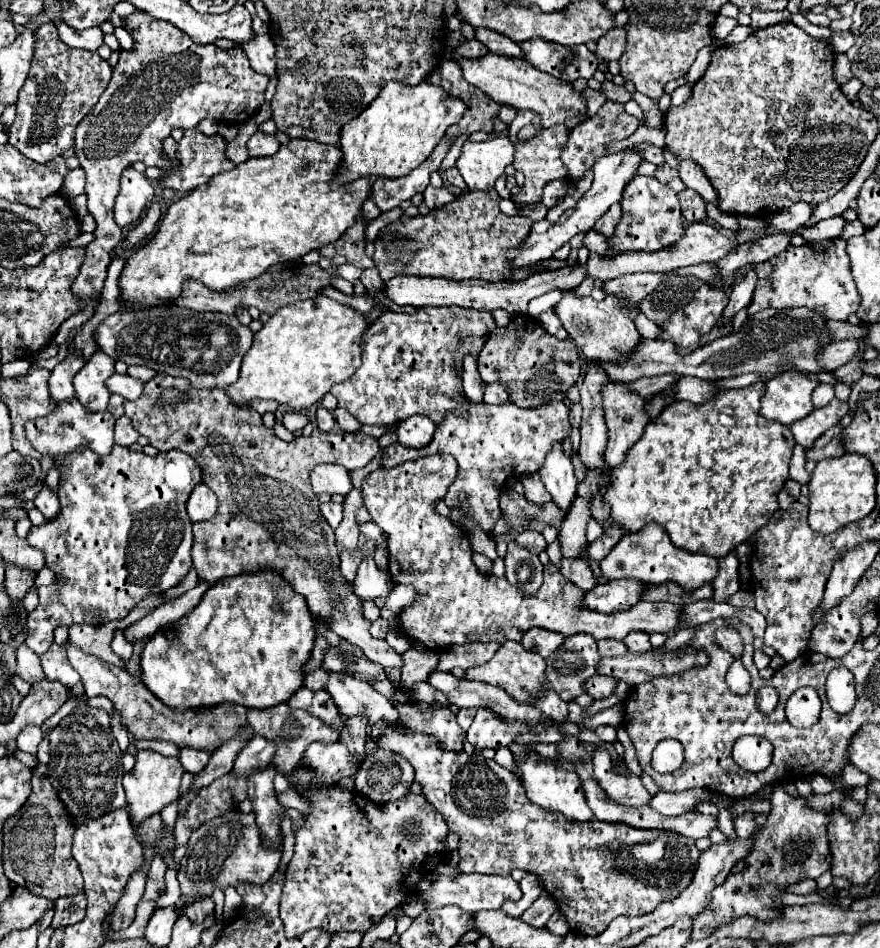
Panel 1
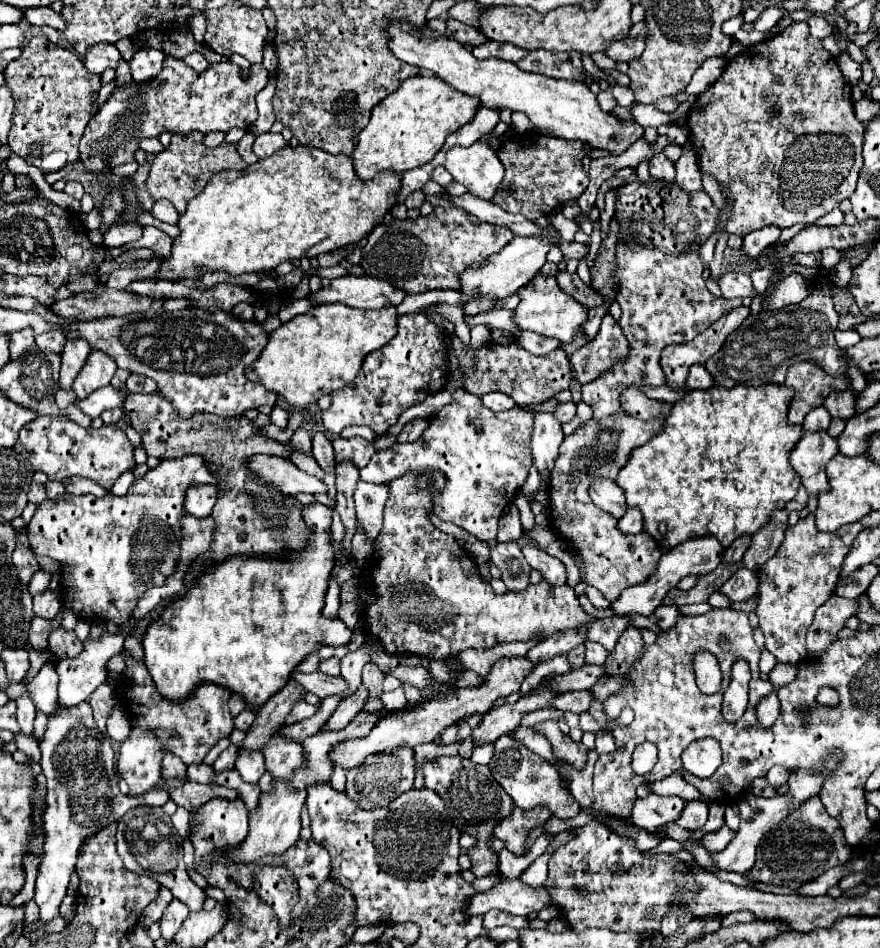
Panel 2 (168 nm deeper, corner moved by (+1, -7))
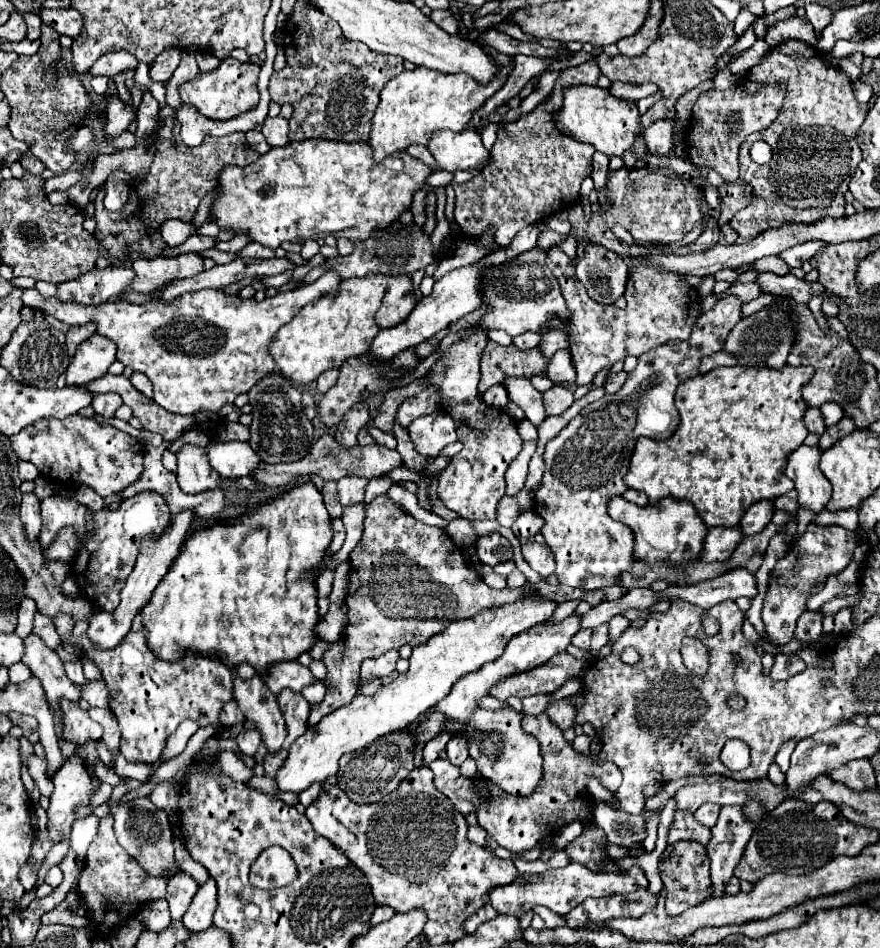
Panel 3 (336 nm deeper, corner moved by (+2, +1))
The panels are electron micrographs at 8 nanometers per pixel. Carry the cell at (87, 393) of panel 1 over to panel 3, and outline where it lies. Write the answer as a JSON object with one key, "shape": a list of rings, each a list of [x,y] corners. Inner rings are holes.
{"shape":[[[91,335],[87,341],[83,341],[71,359],[67,367],[67,385],[83,387],[97,377],[105,375],[109,365],[115,361],[117,345],[111,339],[105,339],[103,335]]]}

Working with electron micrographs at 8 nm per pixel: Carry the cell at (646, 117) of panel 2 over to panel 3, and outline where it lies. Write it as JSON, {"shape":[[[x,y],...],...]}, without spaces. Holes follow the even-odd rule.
{"shape":[[[615,81],[615,83],[611,83],[611,87],[609,87],[609,93],[613,93],[613,97],[617,97],[617,99],[625,99],[625,101],[633,101],[633,103],[637,103],[637,101],[643,99],[643,97],[655,95],[657,91],[659,91],[659,89],[657,89],[657,85],[653,85],[653,83],[627,85],[627,83]]]}

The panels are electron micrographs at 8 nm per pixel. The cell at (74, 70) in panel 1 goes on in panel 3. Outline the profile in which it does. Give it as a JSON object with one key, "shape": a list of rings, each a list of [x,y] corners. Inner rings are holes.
{"shape":[[[19,55],[17,61],[3,73],[1,79],[1,91],[5,93],[5,99],[11,107],[11,119],[7,127],[11,129],[13,137],[19,141],[25,141],[29,145],[29,151],[39,157],[49,171],[55,175],[61,175],[73,167],[77,161],[77,155],[67,149],[73,133],[77,133],[79,127],[85,125],[87,113],[91,109],[91,97],[87,89],[83,87],[77,73],[67,69],[65,59],[57,59],[53,63],[55,81],[45,83],[43,73],[49,71],[45,63],[41,61],[41,55]]]}

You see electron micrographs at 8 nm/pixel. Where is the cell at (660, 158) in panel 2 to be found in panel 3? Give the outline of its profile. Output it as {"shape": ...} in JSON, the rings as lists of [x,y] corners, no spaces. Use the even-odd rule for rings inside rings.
{"shape":[[[655,121],[647,131],[645,131],[645,143],[651,155],[665,157],[673,149],[673,123],[671,121]]]}

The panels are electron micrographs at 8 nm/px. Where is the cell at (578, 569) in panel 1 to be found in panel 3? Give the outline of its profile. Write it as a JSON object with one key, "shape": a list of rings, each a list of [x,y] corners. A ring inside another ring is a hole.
{"shape":[[[527,541],[521,545],[521,551],[531,569],[535,569],[541,577],[549,577],[555,571],[555,557],[547,545]]]}

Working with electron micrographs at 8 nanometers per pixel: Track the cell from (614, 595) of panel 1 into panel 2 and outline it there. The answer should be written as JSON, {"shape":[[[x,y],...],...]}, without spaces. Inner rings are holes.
{"shape":[[[698,537],[694,541],[684,541],[674,549],[666,549],[658,561],[654,575],[648,577],[644,583],[622,591],[622,597],[616,603],[612,603],[612,611],[616,615],[628,615],[628,613],[652,615],[654,609],[660,605],[660,601],[666,597],[666,593],[674,589],[682,577],[688,577],[688,575],[698,577],[698,573],[688,573],[688,571],[714,571],[722,563],[722,553],[724,553],[724,547],[718,545],[718,539],[714,537]]]}

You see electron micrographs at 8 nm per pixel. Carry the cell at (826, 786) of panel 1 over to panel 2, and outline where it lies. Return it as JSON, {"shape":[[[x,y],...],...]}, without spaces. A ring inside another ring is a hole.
{"shape":[[[812,797],[806,805],[800,805],[794,813],[790,813],[786,821],[780,821],[774,829],[770,829],[766,837],[762,837],[758,843],[756,865],[752,867],[748,879],[752,883],[778,885],[796,891],[800,885],[812,881],[816,875],[822,875],[826,869],[848,863],[850,853],[852,847],[846,845],[838,821],[826,813],[820,797]]]}

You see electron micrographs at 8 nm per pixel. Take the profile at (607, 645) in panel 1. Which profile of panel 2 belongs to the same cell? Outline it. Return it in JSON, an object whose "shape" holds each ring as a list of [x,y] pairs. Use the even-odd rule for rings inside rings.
{"shape":[[[586,641],[586,651],[584,651],[584,657],[586,657],[586,663],[592,663],[592,665],[602,665],[602,661],[606,661],[608,653],[606,649],[602,649],[602,645],[594,643],[594,641]]]}

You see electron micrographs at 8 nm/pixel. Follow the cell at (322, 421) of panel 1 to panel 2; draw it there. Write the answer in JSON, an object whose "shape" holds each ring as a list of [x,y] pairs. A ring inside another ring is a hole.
{"shape":[[[316,433],[314,439],[312,439],[312,455],[316,459],[316,463],[322,467],[322,471],[326,473],[322,477],[324,485],[328,485],[328,497],[332,499],[332,507],[336,505],[334,503],[334,497],[336,497],[336,487],[334,487],[334,451],[332,451],[332,443],[326,439],[324,433]]]}

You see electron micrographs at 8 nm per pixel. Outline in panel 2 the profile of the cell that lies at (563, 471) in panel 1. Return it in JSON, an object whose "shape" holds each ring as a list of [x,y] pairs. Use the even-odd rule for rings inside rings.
{"shape":[[[536,411],[534,431],[532,431],[532,457],[538,471],[552,471],[554,457],[558,457],[558,447],[564,441],[562,425],[556,421],[554,413]]]}

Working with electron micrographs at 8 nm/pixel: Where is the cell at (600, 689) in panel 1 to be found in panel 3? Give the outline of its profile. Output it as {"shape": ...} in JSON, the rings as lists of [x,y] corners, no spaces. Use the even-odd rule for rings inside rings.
{"shape":[[[539,693],[539,695],[531,695],[531,697],[525,697],[523,699],[523,713],[525,715],[539,715],[539,713],[543,713],[545,709],[547,709],[547,705],[551,703],[551,695],[543,695],[543,693]]]}

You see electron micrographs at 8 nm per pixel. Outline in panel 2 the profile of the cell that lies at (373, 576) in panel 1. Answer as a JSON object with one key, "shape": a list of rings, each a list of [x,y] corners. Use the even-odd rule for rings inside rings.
{"shape":[[[360,481],[354,491],[356,501],[356,515],[358,521],[364,525],[366,535],[376,537],[378,529],[382,527],[382,509],[388,499],[388,485],[376,485]]]}

